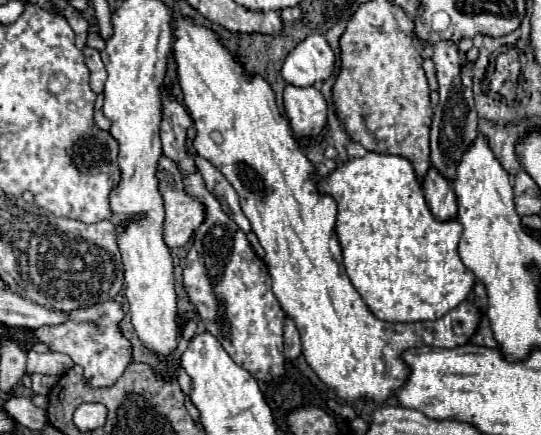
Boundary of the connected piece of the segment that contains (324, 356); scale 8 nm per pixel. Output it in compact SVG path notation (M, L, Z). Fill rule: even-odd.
M188 18L176 20L174 26L174 58L178 64L178 78L184 92L184 104L194 120L194 128L198 130L194 150L210 160L238 192L240 206L250 220L262 248L266 250L264 262L272 278L274 296L278 298L286 316L294 320L302 338L302 354L310 368L318 374L318 378L346 402L370 398L382 404L390 396L394 396L396 390L402 388L408 380L410 368L402 360L404 350L408 350L410 346L464 346L476 334L476 328L482 320L482 312L474 300L464 300L440 320L416 324L390 324L378 320L368 310L342 264L342 250L334 230L336 202L332 196L320 194L316 182L310 180L314 166L296 146L288 120L278 112L270 84L260 78L260 74L244 74L244 70L236 66L232 54L228 54L228 50L224 50L224 46L216 42L216 34L212 30L196 26Z

